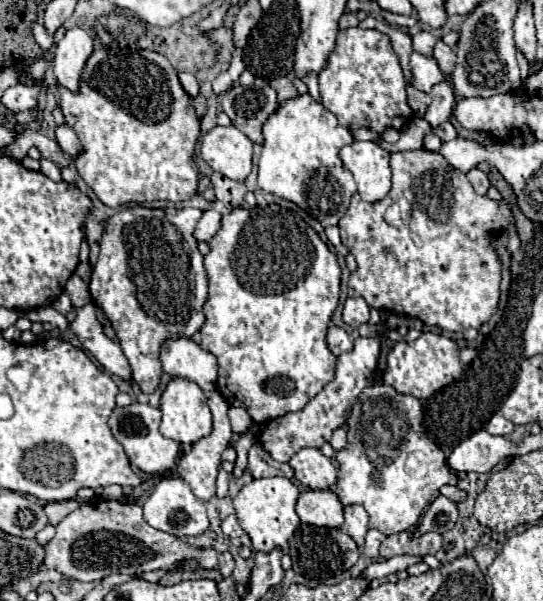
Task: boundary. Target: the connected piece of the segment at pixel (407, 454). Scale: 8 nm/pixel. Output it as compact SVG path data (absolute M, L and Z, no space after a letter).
M370 384L354 402L346 428L348 444L334 454L338 462L334 492L342 506L364 506L370 516L368 528L376 528L386 536L410 530L440 486L458 482L446 466L444 452L422 428L422 402L416 396L398 394L388 384Z

